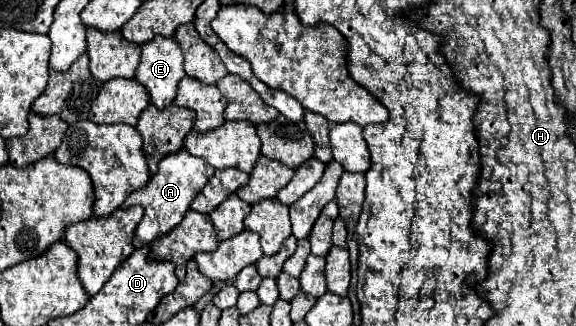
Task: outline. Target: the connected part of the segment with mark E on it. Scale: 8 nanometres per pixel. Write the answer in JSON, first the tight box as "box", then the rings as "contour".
{"box":[134,38,184,110],"contour":[[[154,38],[154,42],[142,46],[142,58],[134,78],[148,90],[150,104],[158,110],[174,102],[184,76],[182,50],[174,38]]]}

